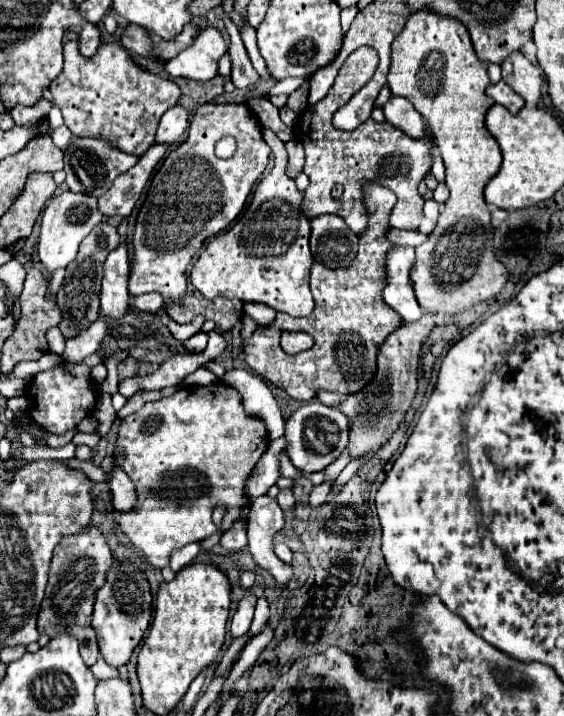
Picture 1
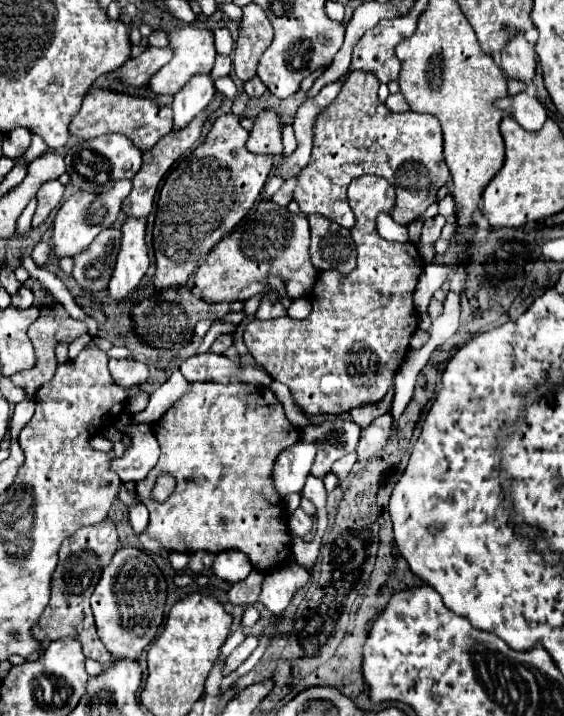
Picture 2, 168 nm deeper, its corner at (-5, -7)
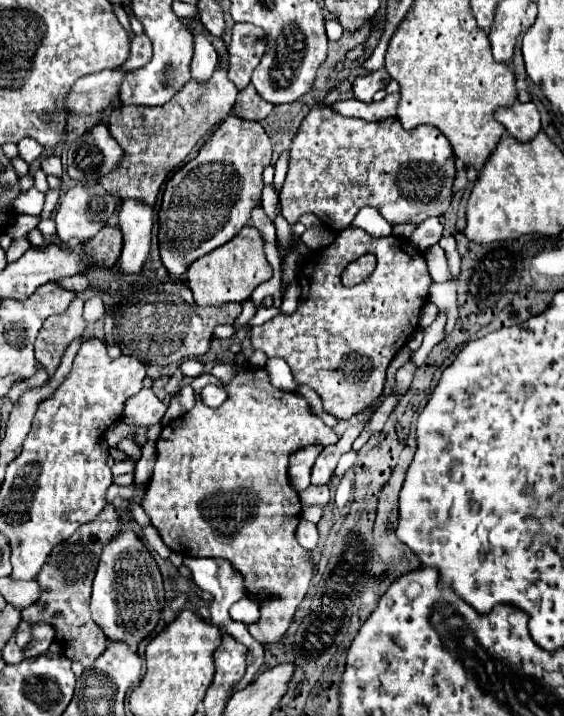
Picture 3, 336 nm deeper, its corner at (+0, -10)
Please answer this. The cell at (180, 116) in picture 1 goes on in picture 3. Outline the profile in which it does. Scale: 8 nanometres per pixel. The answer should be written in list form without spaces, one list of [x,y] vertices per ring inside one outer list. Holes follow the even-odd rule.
[[[192,31],[192,35],[194,35],[194,59],[190,65],[190,73],[192,73],[192,79],[196,79],[200,85],[204,85],[204,83],[208,83],[208,79],[212,77],[212,73],[218,65],[218,53],[204,35],[200,35],[196,31]]]

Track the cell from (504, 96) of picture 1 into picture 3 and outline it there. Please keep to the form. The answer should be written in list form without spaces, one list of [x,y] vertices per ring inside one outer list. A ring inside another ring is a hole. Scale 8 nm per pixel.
[[[516,101],[510,107],[498,107],[494,117],[518,141],[534,139],[536,133],[540,131],[540,113],[532,101],[528,101],[528,103]]]

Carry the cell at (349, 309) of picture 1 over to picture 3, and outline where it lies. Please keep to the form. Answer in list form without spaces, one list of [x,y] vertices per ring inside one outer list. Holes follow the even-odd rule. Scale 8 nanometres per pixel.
[[[352,225],[336,233],[336,239],[332,241],[332,245],[328,245],[312,263],[308,263],[306,269],[308,273],[304,277],[298,309],[292,315],[278,315],[264,325],[252,327],[250,341],[254,351],[260,349],[268,357],[282,357],[290,365],[294,381],[298,385],[312,387],[320,395],[324,409],[332,417],[350,419],[380,397],[388,363],[416,333],[418,315],[428,299],[428,287],[432,279],[426,269],[426,261],[422,259],[422,251],[416,251],[416,247],[412,247],[408,239],[398,239],[394,235],[386,239],[374,239],[364,229],[352,227]],[[366,253],[376,255],[374,273],[360,285],[344,287],[340,283],[342,269],[350,261]]]

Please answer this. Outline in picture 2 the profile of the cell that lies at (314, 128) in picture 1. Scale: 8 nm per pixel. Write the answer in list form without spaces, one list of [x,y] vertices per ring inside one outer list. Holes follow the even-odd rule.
[[[353,70],[341,86],[337,98],[325,106],[313,126],[313,152],[311,162],[299,172],[299,182],[293,190],[293,200],[303,214],[321,214],[343,228],[353,228],[355,216],[347,202],[347,186],[351,180],[363,174],[375,174],[385,178],[395,188],[395,208],[391,218],[403,226],[411,224],[419,214],[423,214],[433,202],[437,202],[437,192],[449,180],[449,168],[443,158],[443,134],[439,120],[429,114],[415,112],[389,112],[385,104],[377,98],[379,80],[369,72]]]

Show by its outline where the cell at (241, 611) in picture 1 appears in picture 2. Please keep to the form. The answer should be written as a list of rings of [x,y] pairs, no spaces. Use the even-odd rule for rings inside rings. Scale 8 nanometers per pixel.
[[[247,636],[245,638],[245,642],[241,642],[231,654],[229,654],[229,658],[225,660],[225,664],[223,664],[223,676],[229,676],[233,670],[237,670],[249,656],[251,656],[251,652],[257,648],[257,638],[255,636]]]

